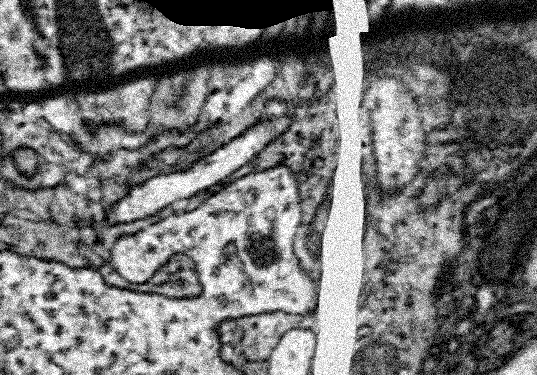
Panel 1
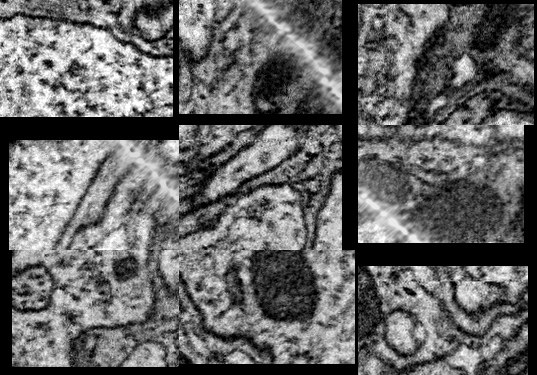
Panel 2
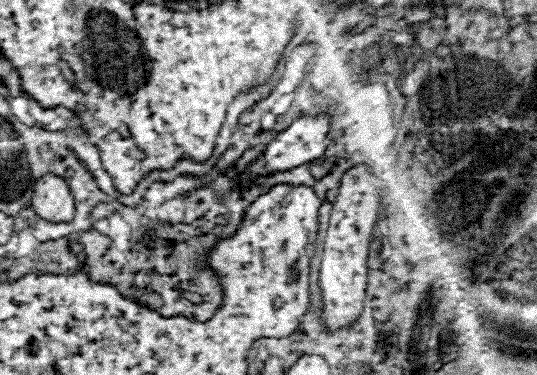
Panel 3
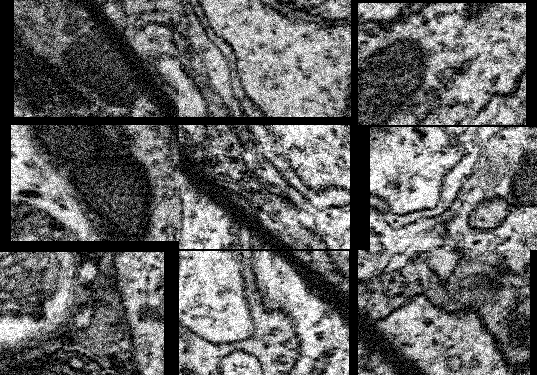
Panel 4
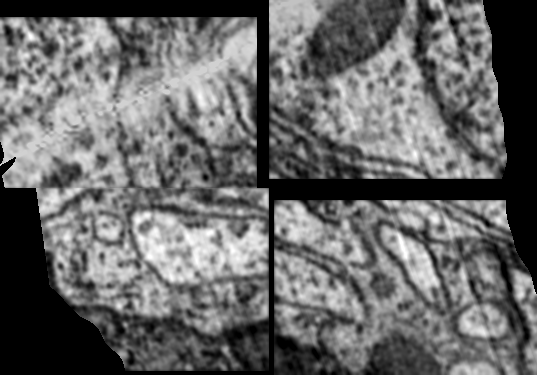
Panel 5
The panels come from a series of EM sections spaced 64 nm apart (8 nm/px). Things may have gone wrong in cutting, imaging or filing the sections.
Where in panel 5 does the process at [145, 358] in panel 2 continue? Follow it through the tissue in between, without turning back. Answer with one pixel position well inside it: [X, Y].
[107, 228]

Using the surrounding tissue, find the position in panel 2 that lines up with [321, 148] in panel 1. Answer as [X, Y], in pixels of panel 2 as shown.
[318, 175]

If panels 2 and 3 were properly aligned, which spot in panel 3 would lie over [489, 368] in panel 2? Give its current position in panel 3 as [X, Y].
[140, 229]

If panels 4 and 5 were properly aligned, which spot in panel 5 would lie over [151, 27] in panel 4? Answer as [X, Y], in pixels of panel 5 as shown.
[463, 288]

